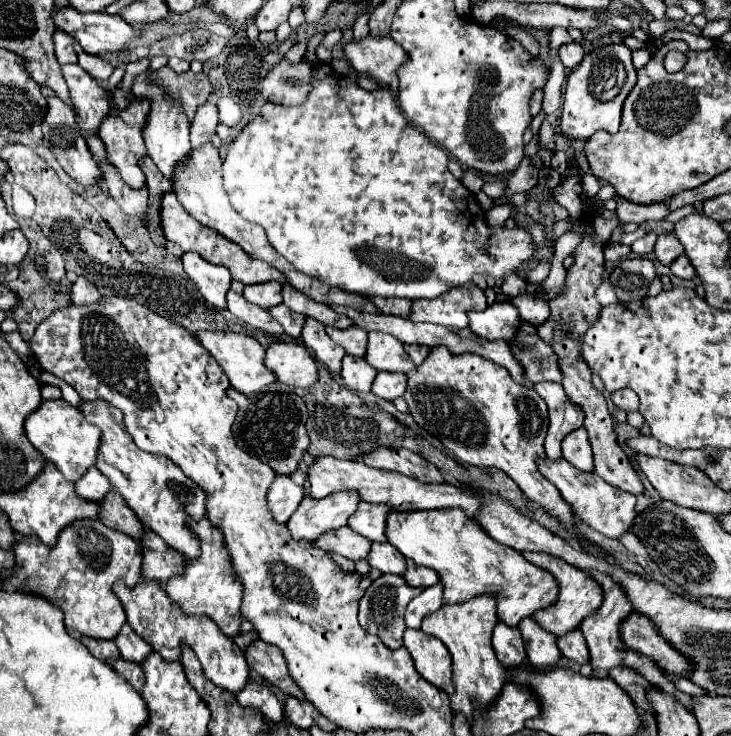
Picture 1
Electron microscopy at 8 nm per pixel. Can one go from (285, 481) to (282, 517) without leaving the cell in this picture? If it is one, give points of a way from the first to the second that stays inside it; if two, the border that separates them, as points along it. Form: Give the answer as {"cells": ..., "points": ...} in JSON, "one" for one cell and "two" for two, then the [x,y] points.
{"cells":"one","points":[[290,502]]}

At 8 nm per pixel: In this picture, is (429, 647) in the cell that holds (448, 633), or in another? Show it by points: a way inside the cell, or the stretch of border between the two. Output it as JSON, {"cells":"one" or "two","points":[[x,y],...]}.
{"cells":"two","points":[[421,629],[426,634],[441,640],[451,656],[454,693],[452,697],[449,697]]}

